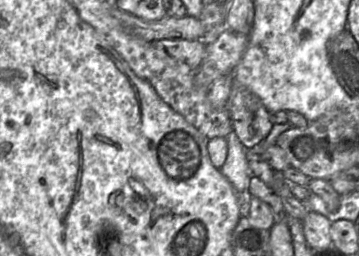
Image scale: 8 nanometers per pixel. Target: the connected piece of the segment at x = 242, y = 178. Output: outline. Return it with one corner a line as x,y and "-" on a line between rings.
233,130
226,139
228,142
228,154
220,171
237,193
241,217
249,217
250,200
252,197
249,193
249,184
252,173
248,165
248,149
240,142

